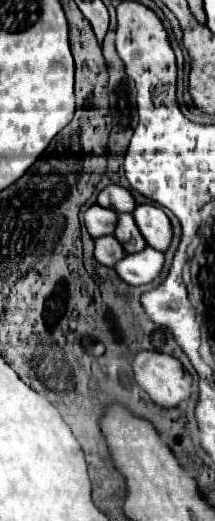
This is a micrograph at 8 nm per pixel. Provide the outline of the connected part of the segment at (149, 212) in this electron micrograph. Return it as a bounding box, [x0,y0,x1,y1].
[132,205,172,251]

